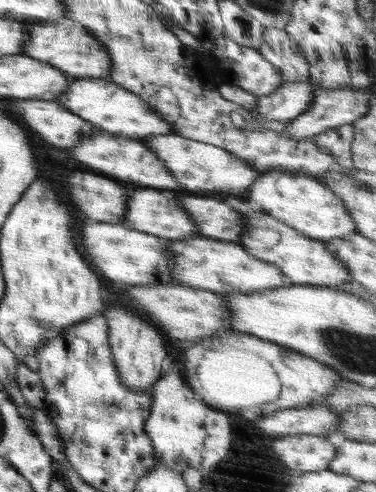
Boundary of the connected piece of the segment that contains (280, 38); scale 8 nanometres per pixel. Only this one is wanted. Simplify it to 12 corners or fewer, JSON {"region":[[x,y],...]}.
{"region":[[266,27],[258,49],[284,81],[310,80],[285,29]]}

